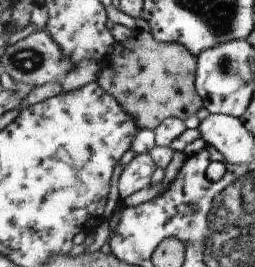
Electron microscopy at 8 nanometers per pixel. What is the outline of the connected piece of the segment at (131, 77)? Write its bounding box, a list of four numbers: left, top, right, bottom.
[98,32,204,131]

